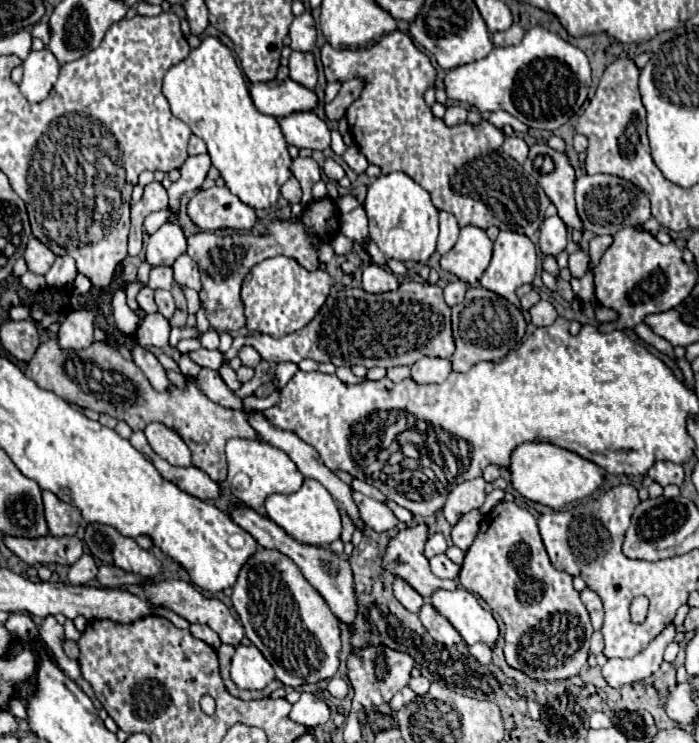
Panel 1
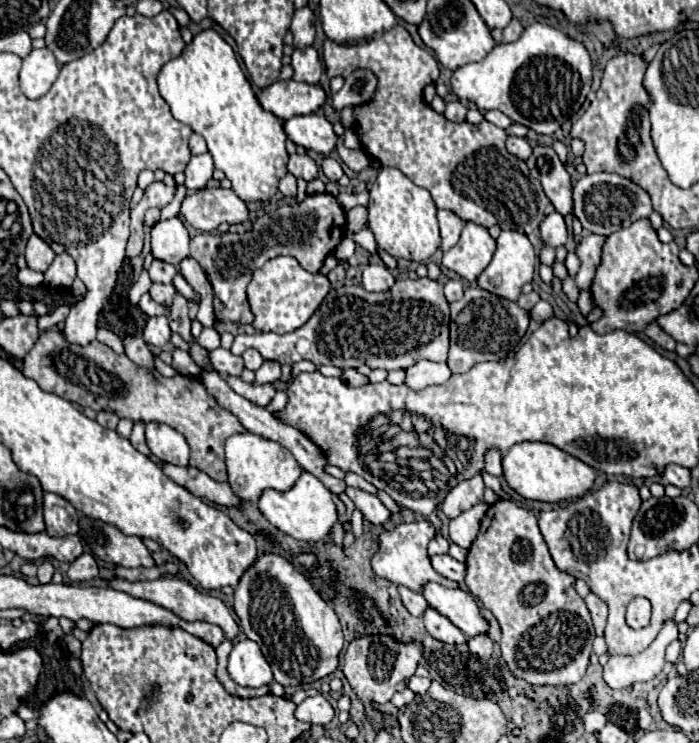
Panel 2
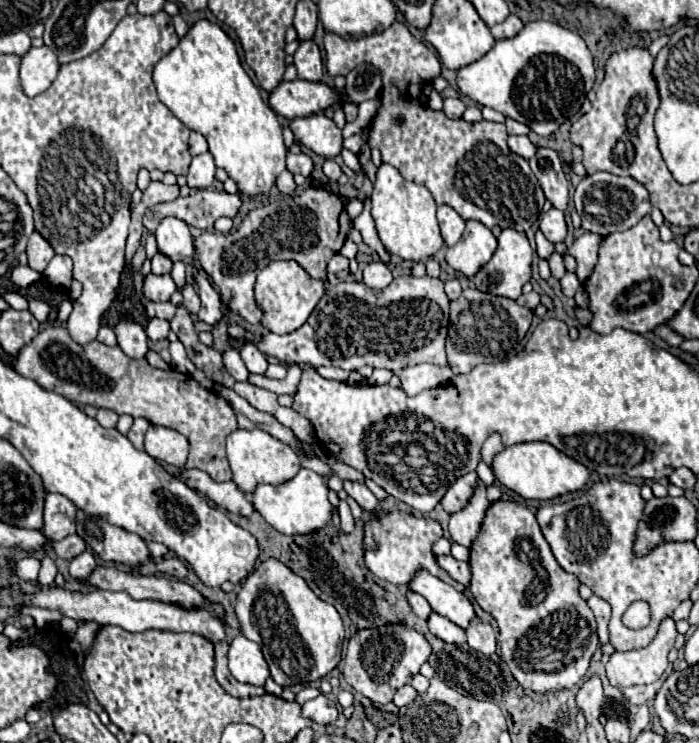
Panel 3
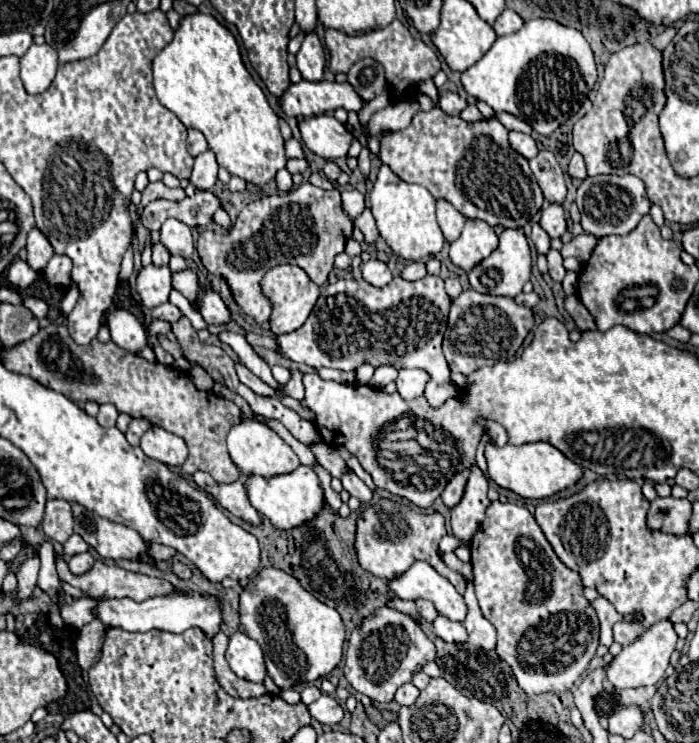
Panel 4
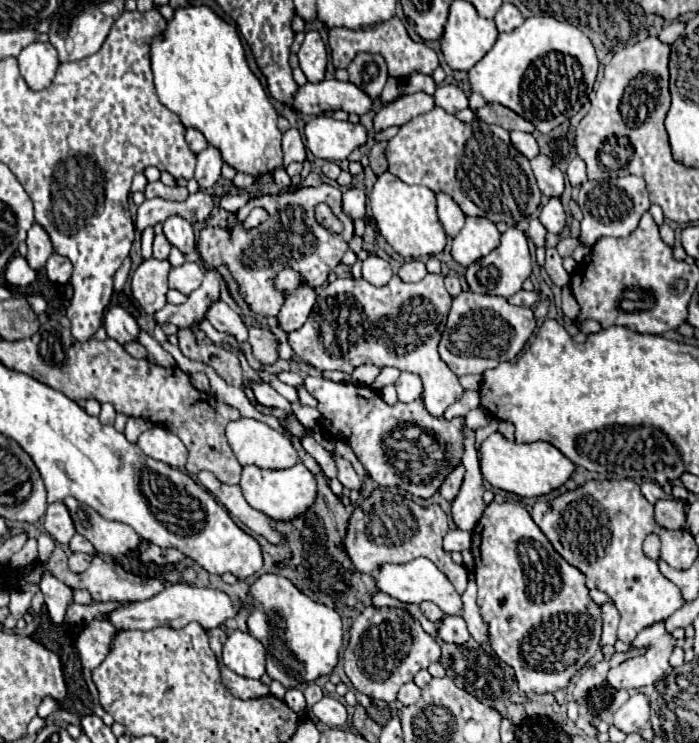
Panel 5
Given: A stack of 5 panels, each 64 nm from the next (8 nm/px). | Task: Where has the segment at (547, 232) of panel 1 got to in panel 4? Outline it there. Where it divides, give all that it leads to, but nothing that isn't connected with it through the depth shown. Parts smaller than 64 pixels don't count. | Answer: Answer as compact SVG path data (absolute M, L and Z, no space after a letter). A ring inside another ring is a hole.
M550 204L542 210L540 226L548 232L550 238L560 238L566 232L566 218L560 204Z

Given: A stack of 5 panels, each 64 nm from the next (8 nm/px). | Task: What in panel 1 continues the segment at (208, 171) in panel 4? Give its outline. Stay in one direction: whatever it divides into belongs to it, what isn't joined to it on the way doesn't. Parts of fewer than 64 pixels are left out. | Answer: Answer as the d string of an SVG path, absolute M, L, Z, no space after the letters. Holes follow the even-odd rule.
M200 154L200 156L190 156L184 166L180 168L180 180L174 182L170 188L168 188L168 194L170 194L170 208L174 210L174 216L170 218L170 222L176 222L176 206L180 204L180 198L184 192L194 192L202 186L202 182L206 180L206 174L210 170L212 162L210 162L210 156L208 154Z

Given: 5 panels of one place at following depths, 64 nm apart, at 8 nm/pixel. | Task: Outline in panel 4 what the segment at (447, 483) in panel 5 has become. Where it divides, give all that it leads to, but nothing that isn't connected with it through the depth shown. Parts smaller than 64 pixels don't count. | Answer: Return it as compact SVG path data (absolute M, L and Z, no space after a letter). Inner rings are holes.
M468 470L458 472L458 474L452 476L452 480L446 484L446 488L444 488L444 492L442 492L442 500L444 500L444 504L446 504L448 508L454 508L454 506L460 502L466 480L468 480Z

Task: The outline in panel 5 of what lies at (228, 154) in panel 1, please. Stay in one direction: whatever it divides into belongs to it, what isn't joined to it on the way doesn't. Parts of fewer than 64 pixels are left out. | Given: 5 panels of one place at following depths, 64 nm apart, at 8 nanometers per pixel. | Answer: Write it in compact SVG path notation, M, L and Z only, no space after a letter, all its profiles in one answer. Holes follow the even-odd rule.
M190 4L174 10L172 20L166 22L166 28L160 36L152 40L150 46L154 86L160 102L178 114L180 122L186 128L200 130L208 144L216 146L222 154L222 160L234 166L238 172L262 174L272 172L282 164L282 148L280 148L280 130L276 128L278 114L264 92L260 80L254 76L246 62L246 52L238 30L222 20L212 8L206 4Z

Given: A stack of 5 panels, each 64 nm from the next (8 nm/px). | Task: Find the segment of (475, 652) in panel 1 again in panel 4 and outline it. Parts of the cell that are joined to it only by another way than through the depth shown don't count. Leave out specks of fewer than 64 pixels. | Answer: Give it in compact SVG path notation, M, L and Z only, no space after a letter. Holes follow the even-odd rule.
M473 581L467 582L464 602L468 606L468 616L464 620L464 626L468 630L468 640L474 646L482 648L482 650L494 650L494 646L496 646L496 630L480 612L480 606L478 606L476 594L474 594Z

